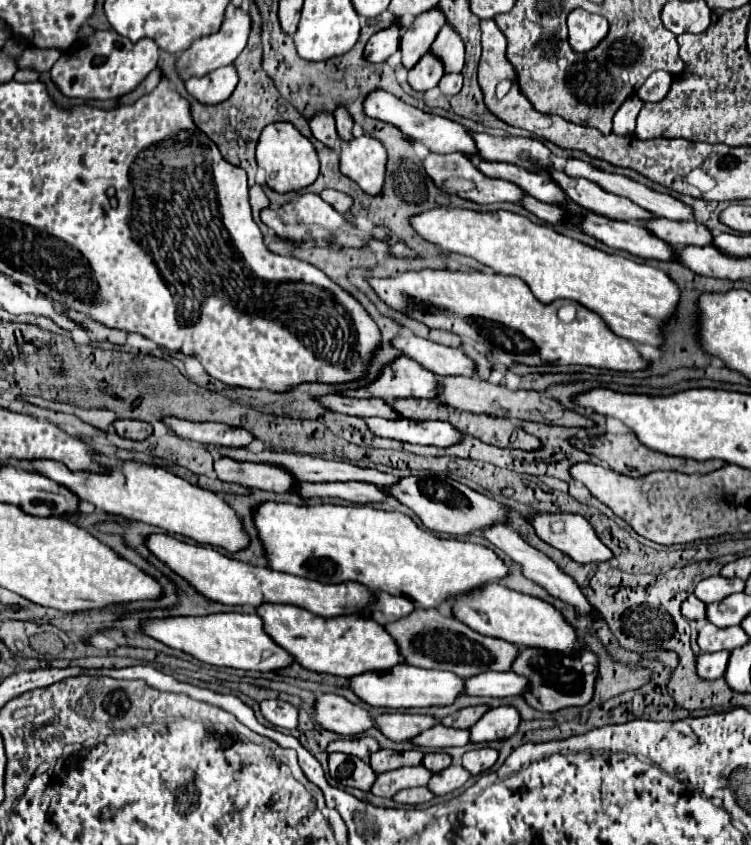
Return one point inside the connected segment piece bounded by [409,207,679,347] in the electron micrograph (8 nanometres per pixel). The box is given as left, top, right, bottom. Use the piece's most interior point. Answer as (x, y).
(634, 299)

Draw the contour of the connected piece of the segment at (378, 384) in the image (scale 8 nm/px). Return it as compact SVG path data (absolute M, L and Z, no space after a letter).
M405 355L395 357L379 371L377 379L359 387L345 389L341 395L351 397L379 397L379 399L399 399L399 397L435 397L437 377L435 373L423 369L419 363L407 359Z

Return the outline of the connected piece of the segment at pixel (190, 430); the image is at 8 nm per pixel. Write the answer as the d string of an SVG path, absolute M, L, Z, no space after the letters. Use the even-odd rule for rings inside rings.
M177 417L161 419L177 437L185 441L195 441L201 445L221 445L221 447L247 447L253 435L241 427L229 427L225 423L193 423Z

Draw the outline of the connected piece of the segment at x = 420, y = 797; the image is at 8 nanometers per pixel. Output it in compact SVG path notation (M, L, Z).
M409 787L409 789L401 789L395 797L397 803L409 803L409 805L419 805L419 803L427 803L433 799L433 793L427 787Z

